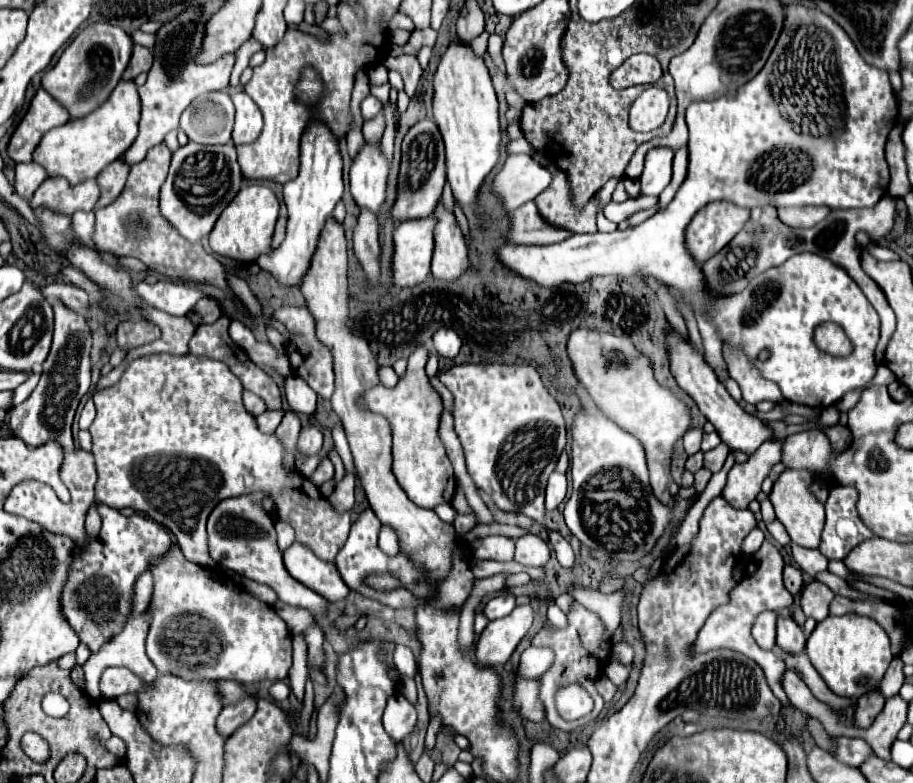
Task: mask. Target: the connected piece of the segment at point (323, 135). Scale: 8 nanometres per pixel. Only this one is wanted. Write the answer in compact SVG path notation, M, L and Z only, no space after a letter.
M314 121L302 137L300 175L284 185L284 203L288 207L286 239L278 249L260 255L256 261L260 269L272 273L278 285L290 289L302 283L316 253L322 227L326 225L326 219L332 215L336 203L342 199L342 193L344 193L344 183L342 183L342 157L340 157L338 141L326 129L326 125Z

